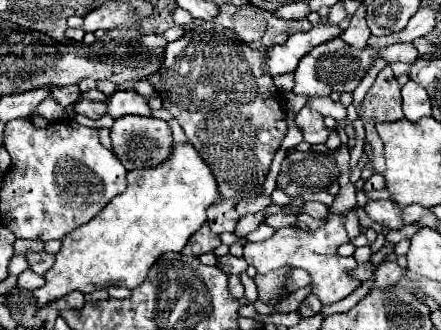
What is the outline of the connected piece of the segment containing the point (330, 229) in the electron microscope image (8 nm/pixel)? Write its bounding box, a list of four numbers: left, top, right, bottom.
[244,218,360,304]

